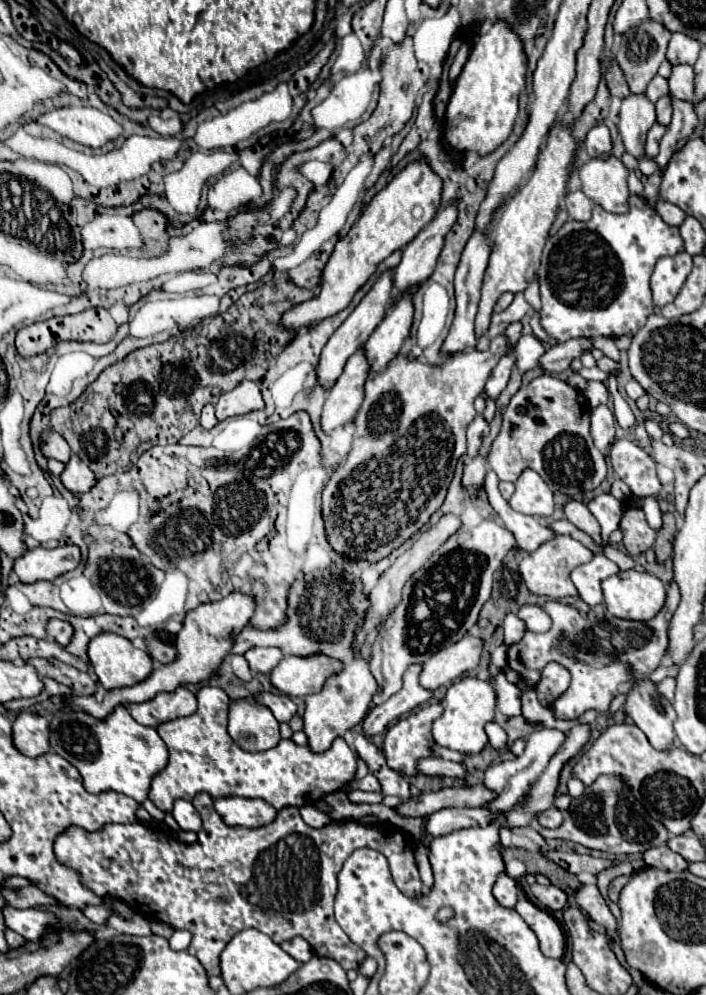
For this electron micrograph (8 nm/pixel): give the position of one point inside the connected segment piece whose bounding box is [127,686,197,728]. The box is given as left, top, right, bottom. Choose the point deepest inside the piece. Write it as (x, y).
(164, 707)

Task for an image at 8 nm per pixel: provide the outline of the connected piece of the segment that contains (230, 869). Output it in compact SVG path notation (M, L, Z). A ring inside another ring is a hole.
M206 792L198 793L192 800L205 828L197 833L195 844L187 846L139 822L107 824L101 832L93 834L71 826L57 838L55 856L59 862L75 868L83 884L97 896L103 898L109 894L149 920L165 922L175 930L189 930L193 940L187 952L199 958L209 976L221 974L219 956L223 948L245 928L255 928L277 944L293 936L303 936L317 956L333 958L343 970L359 968L367 954L347 938L333 918L337 874L347 856L357 848L381 852L389 862L397 888L405 896L419 898L423 894L413 844L397 828L355 820L333 820L323 828L311 828L303 822L295 806L281 808L277 818L263 828L229 828L210 807L213 803L214 799Z

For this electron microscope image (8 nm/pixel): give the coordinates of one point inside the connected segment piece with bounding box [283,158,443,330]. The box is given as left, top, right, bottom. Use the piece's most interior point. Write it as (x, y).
(398, 213)

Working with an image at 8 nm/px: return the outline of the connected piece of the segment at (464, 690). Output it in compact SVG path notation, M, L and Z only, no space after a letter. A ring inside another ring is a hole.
M473 676L461 678L459 682L455 682L447 694L445 700L441 700L443 704L443 714L433 720L431 726L431 734L435 744L445 746L449 750L457 750L463 754L479 754L483 750L483 746L489 742L487 734L485 734L485 724L489 720L495 720L495 690L491 686L491 682L487 680L477 680Z

